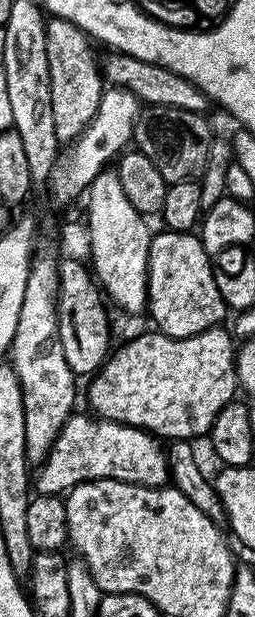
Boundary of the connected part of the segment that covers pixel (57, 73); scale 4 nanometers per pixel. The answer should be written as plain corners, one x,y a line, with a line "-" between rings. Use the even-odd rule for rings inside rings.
51,17
46,24
46,39
48,40
48,76
52,76
52,117
56,124
56,136
59,143
70,144
96,116
96,108
102,99
104,79
99,59
94,59
95,47
85,30
64,18

